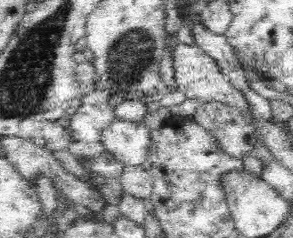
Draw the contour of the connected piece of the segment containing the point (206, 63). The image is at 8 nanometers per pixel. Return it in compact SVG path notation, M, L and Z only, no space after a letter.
M176 44L172 48L172 58L174 59L174 71L176 71L176 84L178 90L186 95L186 99L194 100L199 105L206 102L216 101L237 107L242 115L251 121L249 105L246 103L242 92L234 88L230 80L220 71L218 63L204 53L198 46L188 44Z

